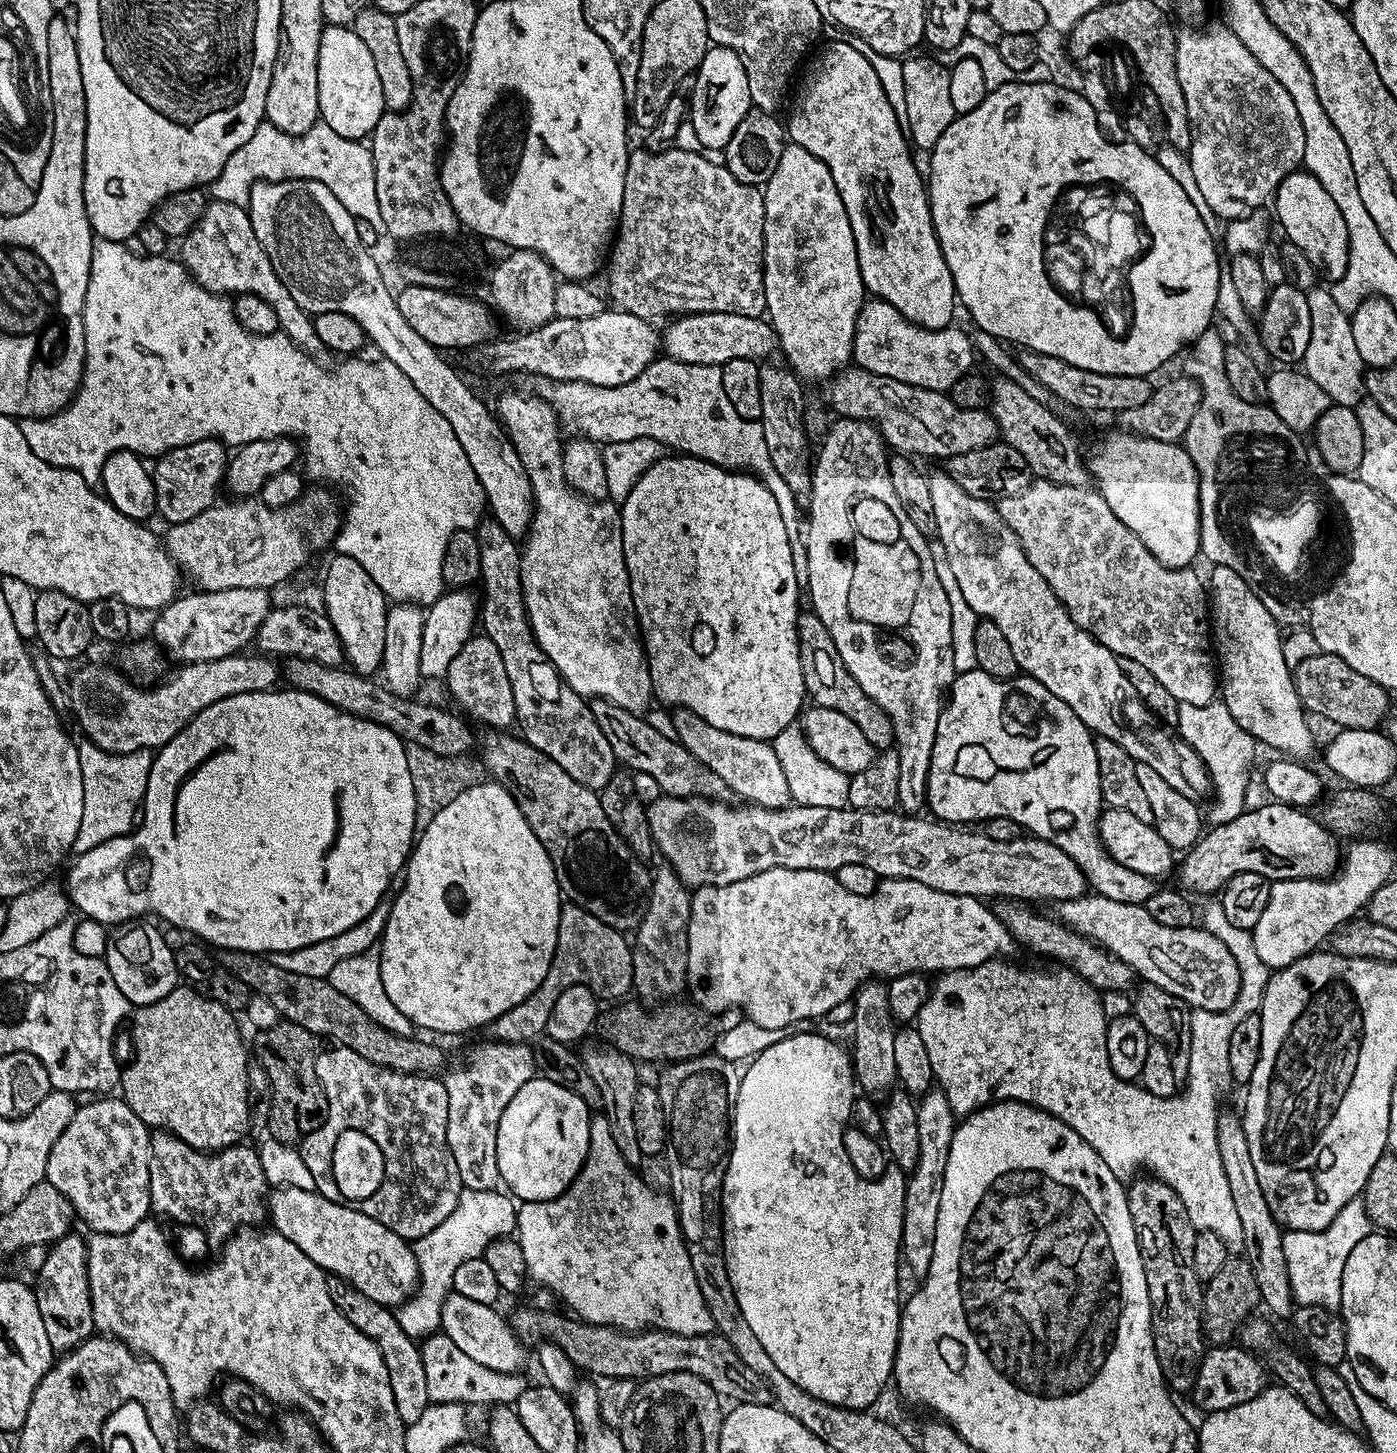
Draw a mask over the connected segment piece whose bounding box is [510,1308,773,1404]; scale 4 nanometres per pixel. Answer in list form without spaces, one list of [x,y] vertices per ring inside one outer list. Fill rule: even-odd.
[[[516,1308],[510,1312],[510,1323],[516,1336],[525,1342],[544,1341],[566,1352],[566,1358],[581,1369],[596,1376],[614,1380],[643,1382],[650,1376],[685,1372],[702,1378],[715,1390],[717,1396],[736,1404],[773,1403],[767,1382],[718,1334],[674,1334],[655,1330],[621,1330],[605,1324],[589,1324],[571,1315],[559,1316],[556,1312],[539,1312],[536,1308]],[[569,1316],[569,1317],[568,1317]],[[572,1319],[572,1320],[571,1320]],[[728,1399],[728,1400],[727,1400]]]

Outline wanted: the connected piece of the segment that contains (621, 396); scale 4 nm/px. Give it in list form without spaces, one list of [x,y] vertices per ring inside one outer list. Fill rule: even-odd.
[[[658,358],[630,382],[622,386],[596,386],[590,382],[566,380],[552,382],[542,395],[556,410],[557,421],[565,433],[575,434],[607,445],[631,439],[656,439],[663,446],[679,450],[689,456],[700,456],[723,468],[747,470],[759,476],[774,494],[782,523],[786,526],[786,538],[790,538],[790,550],[794,570],[800,581],[808,578],[808,541],[806,520],[796,495],[786,486],[782,474],[774,470],[770,462],[770,450],[766,450],[766,438],[759,420],[747,420],[734,410],[726,390],[722,390],[722,374],[715,364],[687,364],[682,360]]]

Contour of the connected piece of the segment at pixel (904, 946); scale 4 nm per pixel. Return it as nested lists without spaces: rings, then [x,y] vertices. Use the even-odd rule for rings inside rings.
[[[774,867],[762,870],[750,878],[730,882],[721,888],[698,888],[692,892],[692,913],[688,923],[688,984],[693,987],[691,999],[708,1012],[742,1010],[747,1019],[757,1023],[758,1026],[769,1027],[770,1030],[785,1028],[791,1023],[803,1020],[816,1022],[819,1016],[834,1011],[839,1004],[847,1005],[855,997],[860,986],[873,978],[953,972],[959,968],[982,966],[988,960],[1007,957],[1009,955],[1007,952],[1012,946],[1014,947],[1013,936],[1006,930],[1004,923],[996,917],[995,911],[984,904],[987,903],[983,899],[962,894],[946,894],[942,890],[934,890],[934,886],[922,886],[922,882],[887,878],[879,881],[876,891],[871,896],[859,896],[850,894],[850,890],[846,890],[846,886],[842,886],[842,882],[838,882],[833,873],[819,872],[813,868],[790,870]]]

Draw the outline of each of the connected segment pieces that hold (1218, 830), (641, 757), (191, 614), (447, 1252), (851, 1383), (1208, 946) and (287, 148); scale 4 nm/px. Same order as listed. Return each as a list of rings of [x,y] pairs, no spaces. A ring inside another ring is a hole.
[[[1267,802],[1261,808],[1249,807],[1247,810],[1240,813],[1238,818],[1234,818],[1230,822],[1225,824],[1218,824],[1209,827],[1207,831],[1201,835],[1200,839],[1192,845],[1191,848],[1187,849],[1186,855],[1188,856],[1184,860],[1184,869],[1180,872],[1179,883],[1183,885],[1185,889],[1193,888],[1196,892],[1212,892],[1208,894],[1216,894],[1223,889],[1224,885],[1227,884],[1230,878],[1234,878],[1234,874],[1246,874],[1247,872],[1253,872],[1254,874],[1262,874],[1268,880],[1315,880],[1317,878],[1327,878],[1337,871],[1338,865],[1342,860],[1342,848],[1339,844],[1337,837],[1333,836],[1332,833],[1327,832],[1325,828],[1320,824],[1319,819],[1315,815],[1309,814],[1307,811],[1299,808],[1292,808],[1289,804],[1277,804],[1275,802]]]
[[[593,699],[590,707],[594,722],[598,722],[598,730],[602,730],[606,742],[610,742],[610,750],[617,761],[632,772],[651,774],[663,795],[707,796],[710,800],[719,800],[728,792],[726,782],[722,782],[722,778],[718,778],[718,774],[706,766],[706,762],[698,762],[698,758],[694,758],[694,754],[690,754],[690,750],[686,750],[679,740],[667,731],[659,732],[650,721],[644,720],[648,718],[609,700]]]
[[[235,588],[234,590],[218,590],[205,592],[195,590],[189,596],[177,595],[175,600],[169,602],[165,608],[156,613],[156,627],[154,640],[165,653],[168,652],[176,662],[195,662],[198,660],[217,660],[227,656],[237,655],[243,644],[251,645],[256,637],[258,626],[266,618],[266,614],[273,607],[269,589],[267,588]]]
[[[464,1188],[458,1198],[458,1206],[454,1207],[450,1218],[446,1218],[446,1222],[442,1222],[442,1226],[434,1226],[434,1230],[430,1230],[430,1234],[418,1238],[414,1242],[420,1282],[409,1300],[404,1301],[395,1309],[398,1326],[402,1326],[402,1330],[406,1330],[406,1334],[412,1340],[420,1342],[440,1332],[442,1322],[440,1311],[444,1300],[452,1291],[454,1270],[458,1270],[458,1266],[462,1266],[462,1262],[466,1262],[470,1258],[483,1256],[489,1242],[502,1235],[502,1228],[496,1225],[496,1212],[492,1209],[496,1204],[496,1195],[495,1191],[482,1193],[478,1190]],[[483,1200],[485,1206],[488,1207],[484,1216],[480,1213],[480,1203]]]
[[[811,1030],[806,1033],[798,1033],[794,1037],[786,1037],[780,1042],[775,1042],[766,1050],[753,1056],[748,1069],[743,1069],[740,1077],[740,1089],[736,1095],[736,1107],[732,1109],[732,1122],[730,1125],[730,1151],[728,1154],[728,1169],[724,1175],[724,1185],[720,1191],[720,1199],[722,1201],[722,1223],[724,1225],[724,1257],[726,1258],[726,1270],[730,1274],[730,1286],[734,1286],[734,1294],[738,1298],[738,1306],[742,1306],[742,1315],[746,1318],[746,1322],[750,1326],[750,1330],[754,1330],[754,1334],[758,1334],[758,1342],[762,1342],[762,1347],[766,1349],[766,1354],[770,1354],[770,1362],[774,1362],[774,1366],[778,1366],[778,1370],[782,1370],[782,1374],[786,1374],[786,1378],[790,1378],[790,1382],[794,1382],[798,1386],[802,1386],[802,1390],[806,1390],[806,1394],[814,1394],[814,1398],[822,1398],[822,1402],[830,1402],[834,1406],[842,1406],[843,1408],[858,1408],[861,1410],[871,1409],[872,1403],[880,1396],[880,1391],[884,1388],[884,1383],[893,1379],[892,1368],[896,1364],[896,1347],[898,1346],[898,1338],[900,1337],[900,1317],[902,1315],[902,1295],[900,1296],[900,1268],[902,1272],[902,1257],[900,1254],[900,1239],[902,1238],[902,1210],[904,1209],[904,1198],[900,1195],[903,1184],[906,1180],[906,1174],[900,1166],[889,1161],[889,1164],[884,1171],[883,1176],[879,1180],[870,1180],[863,1185],[864,1192],[844,1192],[844,1172],[846,1168],[843,1163],[836,1164],[828,1172],[828,1184],[824,1184],[824,1180],[820,1176],[816,1176],[816,1164],[820,1164],[823,1160],[840,1160],[842,1156],[842,1140],[837,1136],[824,1136],[823,1124],[828,1128],[836,1128],[839,1124],[847,1125],[848,1119],[852,1116],[852,1103],[858,1097],[858,1085],[856,1082],[856,1070],[852,1067],[852,1057],[847,1051],[844,1052],[832,1040],[827,1040],[824,1036],[819,1036],[816,1030]]]
[[[1085,894],[1073,900],[1061,900],[1055,905],[1055,919],[1067,928],[1073,928],[1078,934],[1088,937],[1093,944],[1108,952],[1113,952],[1126,966],[1130,966],[1137,977],[1143,978],[1147,983],[1158,986],[1178,998],[1182,998],[1188,1004],[1189,1009],[1210,1010],[1211,1012],[1225,1012],[1238,998],[1240,989],[1240,971],[1238,962],[1230,950],[1214,934],[1210,934],[1202,926],[1191,928],[1175,928],[1174,926],[1162,926],[1154,922],[1150,914],[1146,914],[1143,904],[1131,904],[1130,902],[1114,902],[1112,896],[1097,896]]]
[[[262,122],[258,130],[245,142],[238,146],[234,154],[222,166],[222,174],[212,181],[210,196],[212,200],[230,202],[239,208],[245,207],[250,198],[252,185],[268,180],[273,184],[279,180],[313,180],[322,182],[342,206],[355,216],[357,220],[365,220],[374,225],[374,230],[384,232],[382,210],[378,210],[378,190],[376,189],[376,171],[372,154],[367,143],[342,138],[342,134],[334,134],[330,126],[318,122],[306,134],[295,136],[278,130],[278,126]]]

